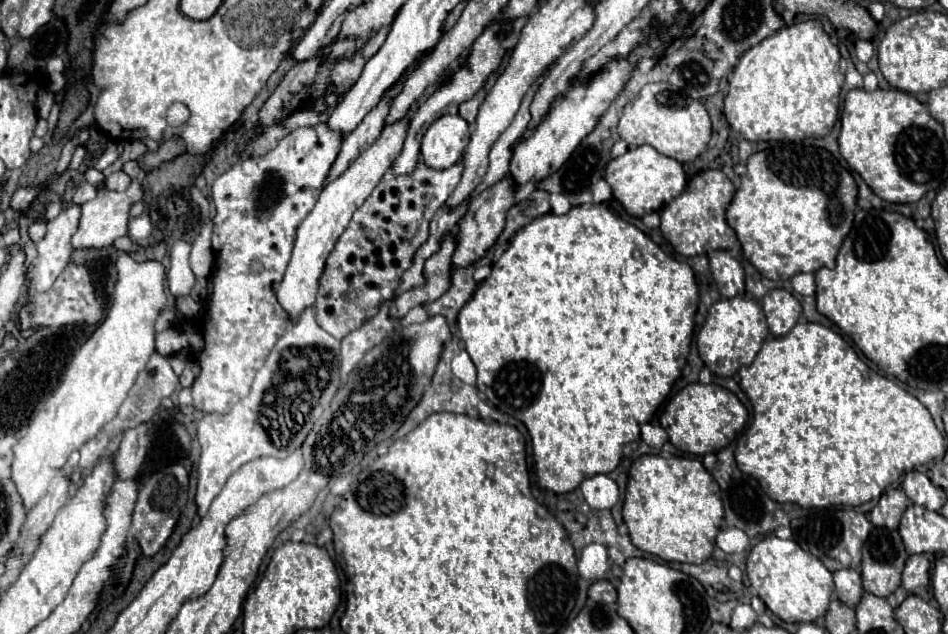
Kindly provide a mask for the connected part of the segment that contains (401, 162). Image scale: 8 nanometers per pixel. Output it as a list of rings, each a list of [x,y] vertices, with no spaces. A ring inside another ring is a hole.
[[[498,24],[488,26],[488,28],[482,32],[482,36],[472,44],[470,54],[468,54],[464,66],[460,66],[460,68],[454,72],[450,84],[438,86],[436,92],[432,92],[432,94],[414,110],[414,114],[410,114],[410,128],[408,128],[408,136],[406,136],[406,142],[404,142],[404,150],[402,150],[402,154],[396,158],[396,162],[392,164],[392,174],[396,174],[396,176],[398,176],[398,174],[410,174],[410,172],[414,170],[416,162],[418,162],[420,142],[422,142],[422,136],[424,136],[424,132],[428,130],[428,126],[430,126],[434,120],[438,120],[440,116],[444,116],[444,114],[457,112],[459,105],[462,104],[462,102],[466,102],[466,100],[470,100],[470,98],[482,88],[482,84],[486,82],[486,78],[490,76],[490,72],[494,72],[494,70],[498,68],[498,64],[500,64],[500,60],[502,60],[502,56],[504,56],[504,50],[500,48],[502,38],[498,36],[498,32],[500,32]]]

